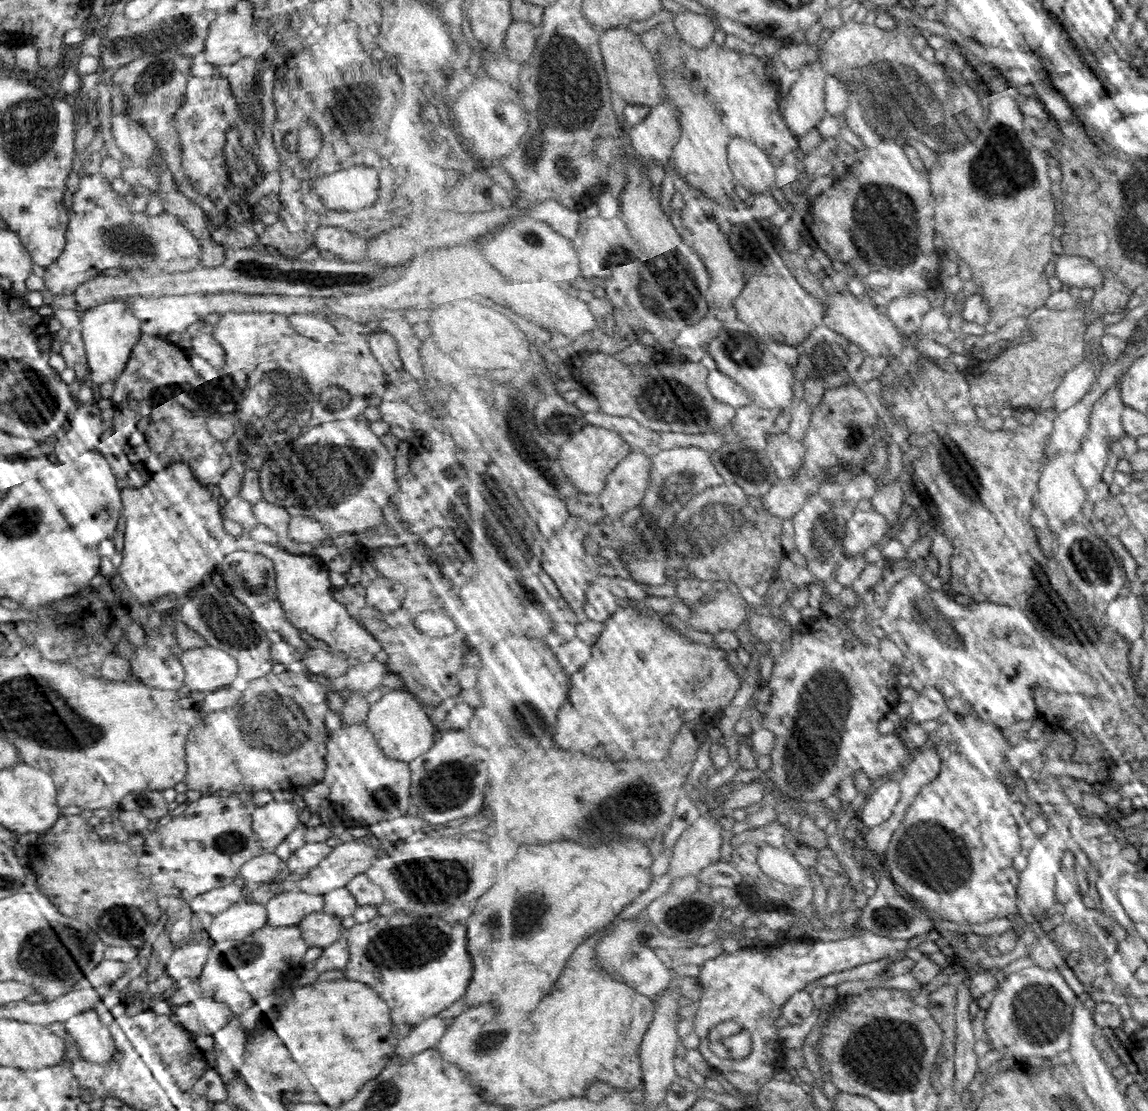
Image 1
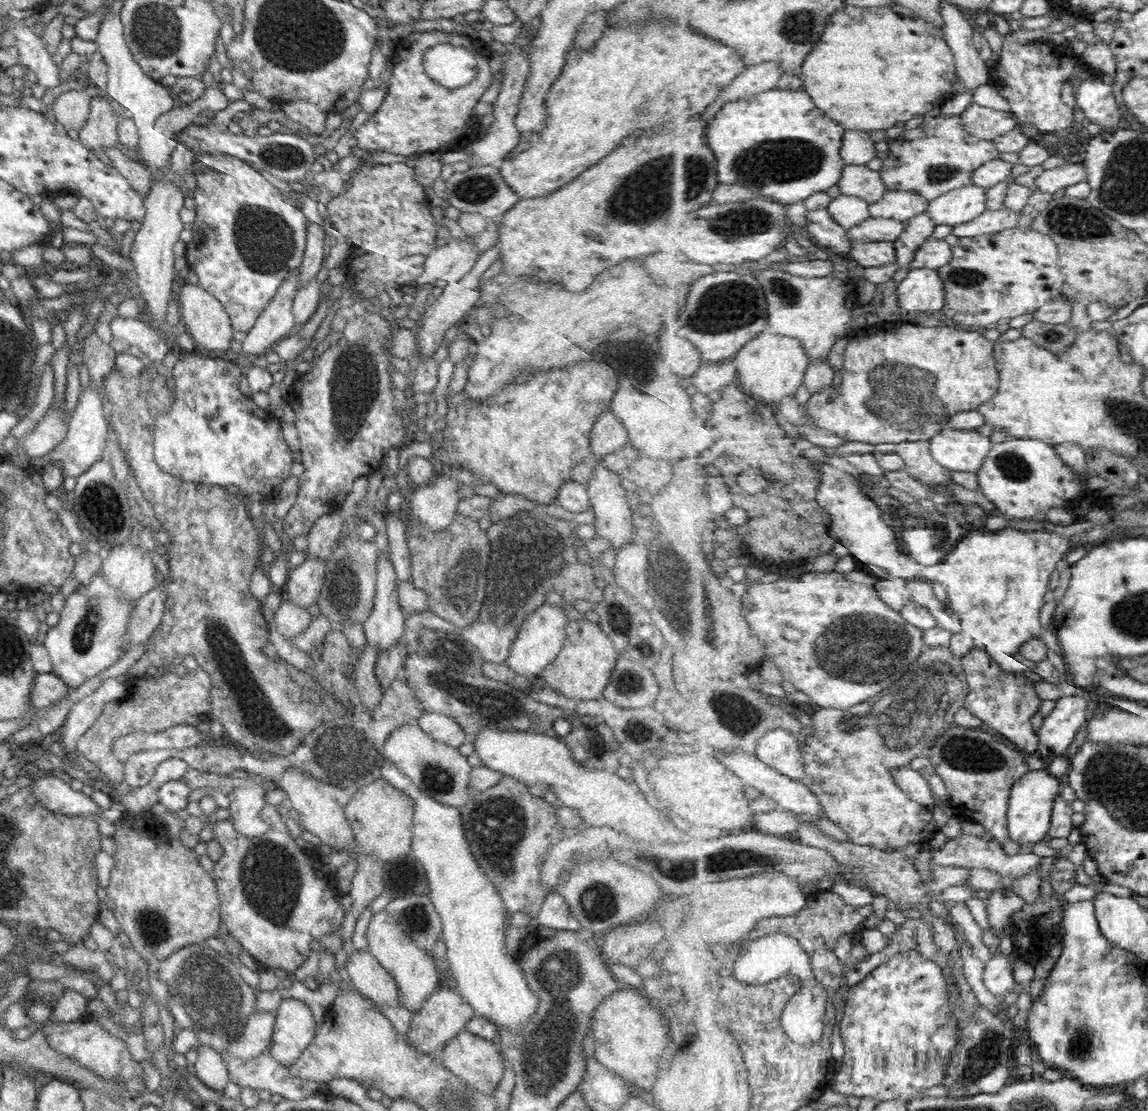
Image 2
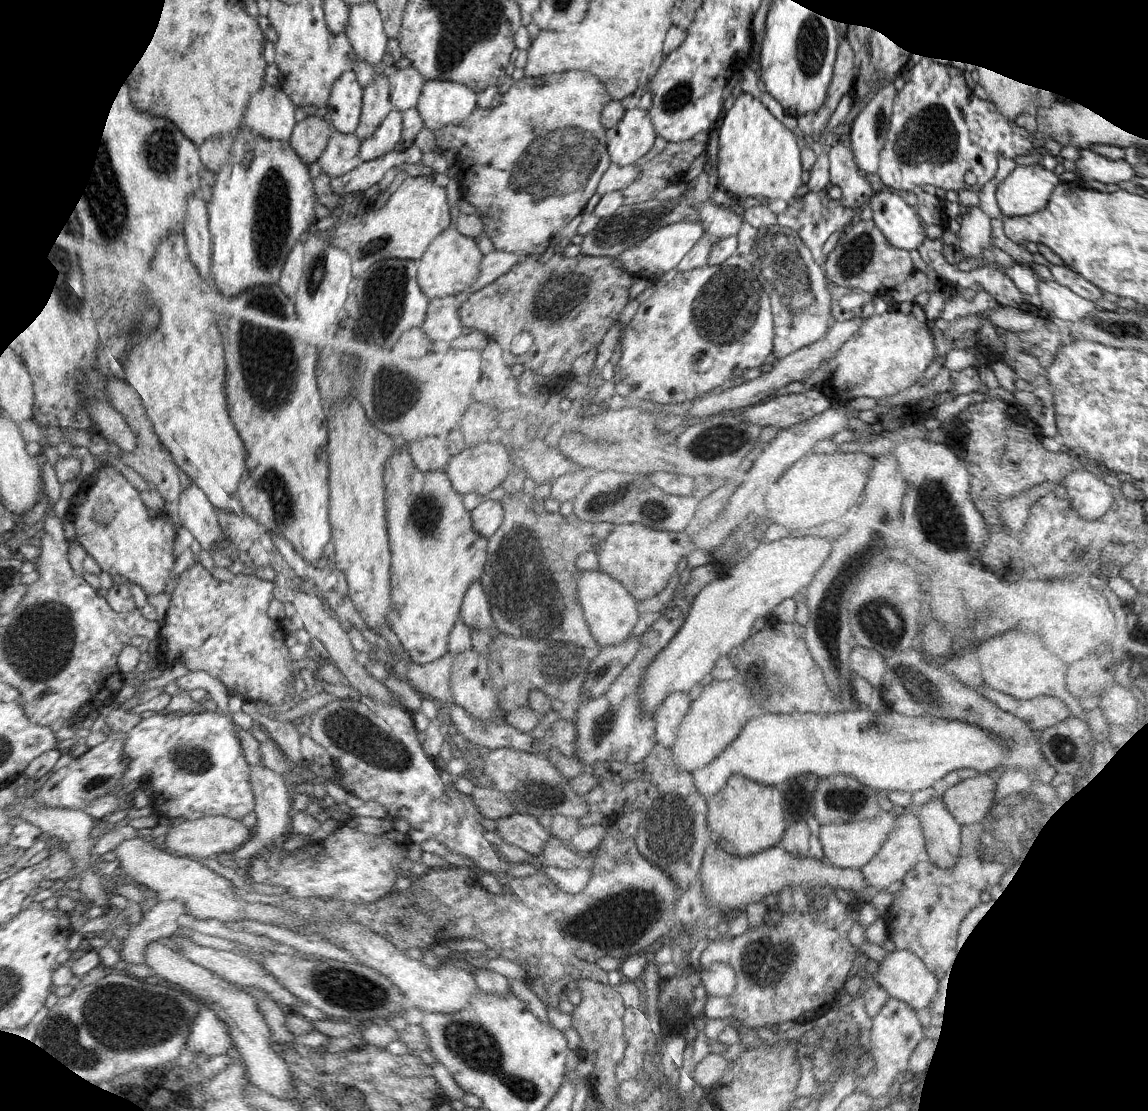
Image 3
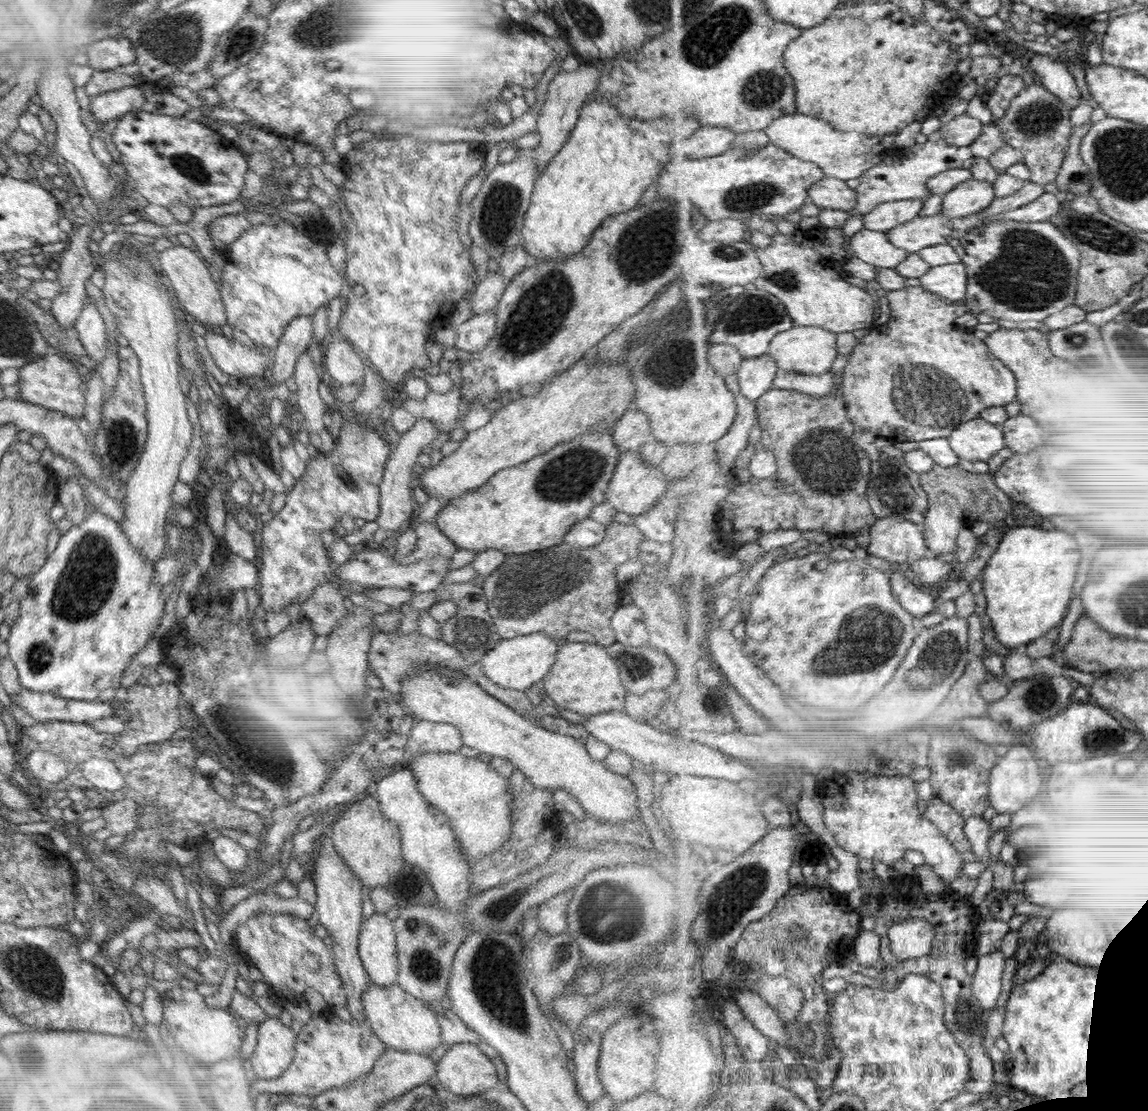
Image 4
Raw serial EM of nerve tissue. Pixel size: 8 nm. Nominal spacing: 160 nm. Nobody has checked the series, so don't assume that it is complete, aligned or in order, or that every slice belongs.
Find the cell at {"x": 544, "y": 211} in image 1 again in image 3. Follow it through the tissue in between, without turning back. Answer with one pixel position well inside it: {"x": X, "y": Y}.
{"x": 867, "y": 664}

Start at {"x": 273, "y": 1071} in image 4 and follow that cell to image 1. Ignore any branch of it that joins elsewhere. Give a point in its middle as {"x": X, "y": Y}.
{"x": 805, "y": 108}

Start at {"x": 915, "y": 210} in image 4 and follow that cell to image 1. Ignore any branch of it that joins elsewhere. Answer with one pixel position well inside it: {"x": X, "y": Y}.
{"x": 287, "y": 909}

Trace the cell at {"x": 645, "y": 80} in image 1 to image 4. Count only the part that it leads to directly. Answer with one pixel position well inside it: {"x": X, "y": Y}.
{"x": 463, "y": 1070}

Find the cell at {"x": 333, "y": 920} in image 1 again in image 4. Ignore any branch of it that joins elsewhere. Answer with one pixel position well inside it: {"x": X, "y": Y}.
{"x": 833, "y": 194}

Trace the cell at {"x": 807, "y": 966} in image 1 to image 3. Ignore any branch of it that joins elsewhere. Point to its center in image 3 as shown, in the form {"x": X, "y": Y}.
{"x": 137, "y": 547}

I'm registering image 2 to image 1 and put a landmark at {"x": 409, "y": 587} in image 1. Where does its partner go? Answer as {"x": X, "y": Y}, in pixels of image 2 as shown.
{"x": 770, "y": 529}

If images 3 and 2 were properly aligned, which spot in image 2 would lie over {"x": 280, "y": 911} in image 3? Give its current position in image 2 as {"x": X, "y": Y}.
{"x": 163, "y": 412}

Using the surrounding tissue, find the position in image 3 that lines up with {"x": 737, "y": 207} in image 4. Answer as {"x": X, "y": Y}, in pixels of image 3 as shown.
{"x": 274, "y": 256}

